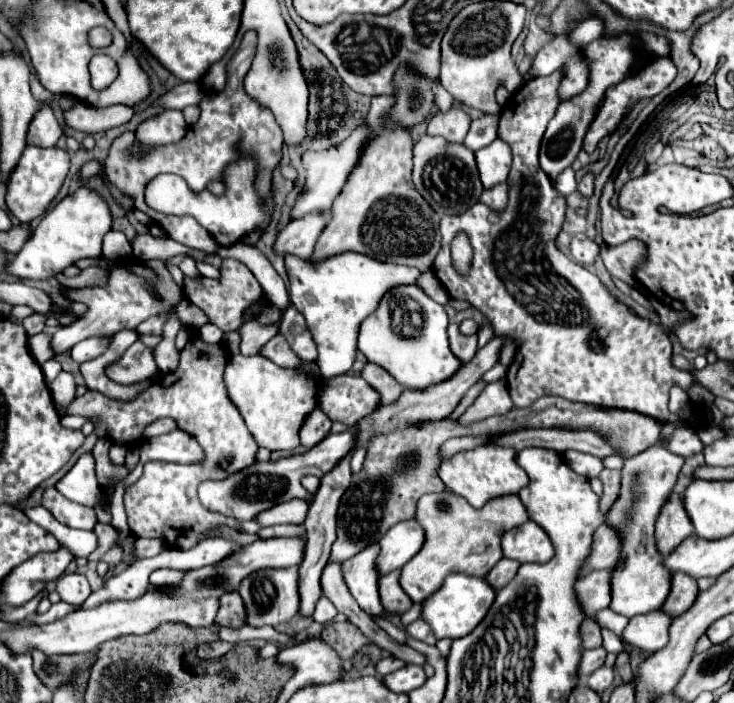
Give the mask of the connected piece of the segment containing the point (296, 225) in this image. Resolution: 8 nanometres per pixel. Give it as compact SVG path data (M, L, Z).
M312 214L312 218L300 218L296 222L286 224L274 242L274 254L280 256L292 254L298 258L308 258L326 222L328 218L320 218L320 214Z

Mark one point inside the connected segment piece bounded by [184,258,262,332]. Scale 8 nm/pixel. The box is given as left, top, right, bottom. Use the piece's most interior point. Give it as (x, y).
(224, 300)

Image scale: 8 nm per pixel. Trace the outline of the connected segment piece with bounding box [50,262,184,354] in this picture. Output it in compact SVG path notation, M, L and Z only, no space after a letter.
M148 262L150 268L154 268L154 272L158 274L160 282L156 284L162 300L152 298L146 290L144 284L146 280L122 270L122 268L114 268L110 274L110 282L104 288L82 288L82 290L66 290L66 298L74 300L74 302L84 302L88 306L88 312L74 324L66 326L66 328L58 328L58 332L52 334L52 350L54 354L62 354L66 350L70 350L74 344L78 344L80 340L88 338L88 336L112 336L120 330L134 330L142 320L160 314L160 312L168 312L170 306L174 306L184 294L182 290L174 284L172 276L166 270L164 262Z

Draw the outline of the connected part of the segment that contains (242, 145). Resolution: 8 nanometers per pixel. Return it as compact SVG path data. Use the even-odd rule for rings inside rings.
M242 50L236 52L234 58L226 66L226 70L228 70L226 90L220 92L220 94L202 98L200 106L204 106L204 108L202 108L200 120L188 130L188 134L180 142L176 142L172 146L156 148L146 158L132 158L132 156L126 154L126 150L134 142L134 132L124 132L122 136L118 136L112 142L110 154L108 154L106 164L104 164L104 172L106 172L108 182L112 182L122 194L130 196L134 200L134 208L142 210L154 222L158 222L160 228L170 238L176 238L176 242L182 242L186 246L206 250L206 252L216 252L218 250L218 242L214 242L212 234L208 230L204 230L190 216L182 216L182 218L166 216L166 214L160 214L160 212L148 208L146 202L144 202L144 188L160 172L172 172L172 174L182 176L194 192L202 192L210 182L222 182L224 170L228 168L228 164L238 162L238 158L250 158L258 166L254 188L256 188L256 192L260 194L262 200L268 198L272 170L278 166L278 162L282 158L282 146L284 146L282 130L276 124L274 114L268 108L256 104L254 100L250 100L244 94L244 88L242 88L242 76L244 74L238 70L238 66L234 66L236 60L242 58L242 56L248 58Z

